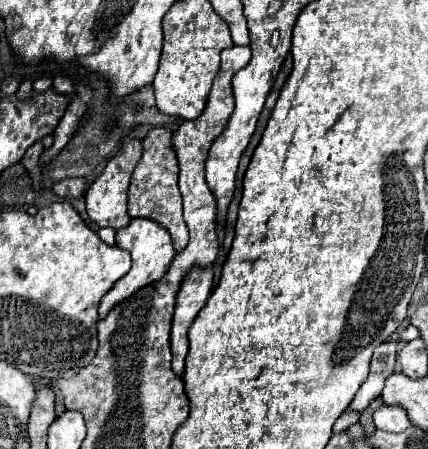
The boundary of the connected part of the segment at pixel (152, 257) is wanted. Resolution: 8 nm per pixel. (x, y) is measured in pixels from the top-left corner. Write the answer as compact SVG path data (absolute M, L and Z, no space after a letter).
M133 218L129 222L129 226L117 230L117 246L123 248L123 250L129 250L133 264L131 264L131 270L123 278L119 278L119 282L115 282L113 290L109 290L109 294L105 294L105 298L101 300L99 318L103 318L111 310L111 306L115 306L117 302L123 302L125 298L129 298L139 288L163 278L163 274L167 272L171 260L175 258L173 238L171 238L169 230L165 230L161 224L157 224L149 218Z

